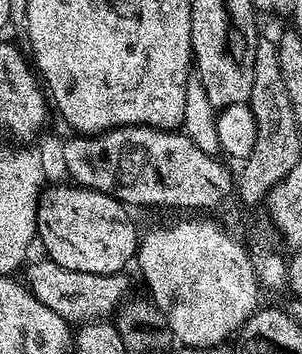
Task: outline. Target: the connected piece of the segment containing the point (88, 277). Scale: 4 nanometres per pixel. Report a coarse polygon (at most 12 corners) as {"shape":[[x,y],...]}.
{"shape":[[31,262],[24,286],[71,325],[109,320],[129,274]]}

